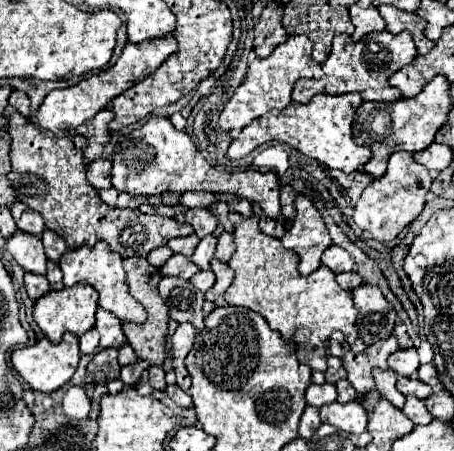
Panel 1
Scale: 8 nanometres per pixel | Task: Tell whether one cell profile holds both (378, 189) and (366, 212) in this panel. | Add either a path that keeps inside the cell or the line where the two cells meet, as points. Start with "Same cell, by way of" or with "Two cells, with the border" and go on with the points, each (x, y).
Same cell, by way of (368, 200)

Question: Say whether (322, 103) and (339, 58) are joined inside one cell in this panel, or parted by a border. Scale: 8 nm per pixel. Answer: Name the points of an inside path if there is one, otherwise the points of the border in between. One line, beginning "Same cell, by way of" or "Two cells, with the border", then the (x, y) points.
Two cells, with the border (293, 102), (306, 104), (317, 94), (336, 96), (346, 93), (359, 93), (364, 101)

